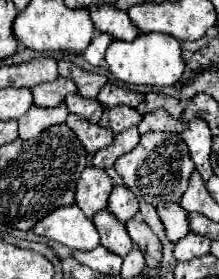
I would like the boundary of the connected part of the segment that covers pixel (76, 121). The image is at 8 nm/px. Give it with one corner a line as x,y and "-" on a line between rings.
73,114
67,118
67,126
77,134
77,138
83,142
85,150
95,154
97,150
109,146
113,142
113,132
109,128
101,128
99,124
89,124
89,120
81,120

